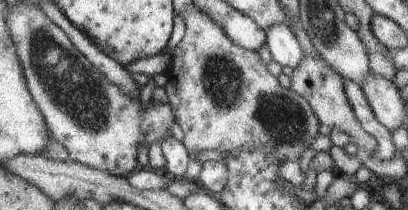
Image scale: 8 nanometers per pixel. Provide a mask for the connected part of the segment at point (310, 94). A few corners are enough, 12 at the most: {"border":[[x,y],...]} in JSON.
{"border":[[303,56],[290,89],[320,124],[351,136],[360,153],[377,150],[345,96],[343,77],[323,57]]}

